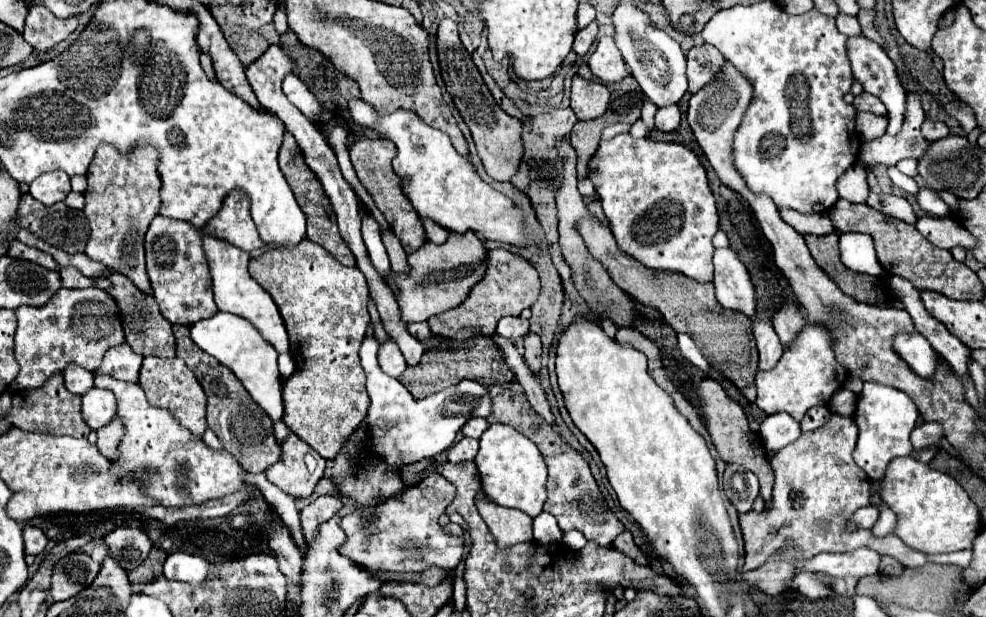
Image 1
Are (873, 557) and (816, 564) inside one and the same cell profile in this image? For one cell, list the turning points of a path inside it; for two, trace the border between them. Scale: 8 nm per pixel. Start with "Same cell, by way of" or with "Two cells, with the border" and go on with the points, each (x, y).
Same cell, by way of (833, 570)

